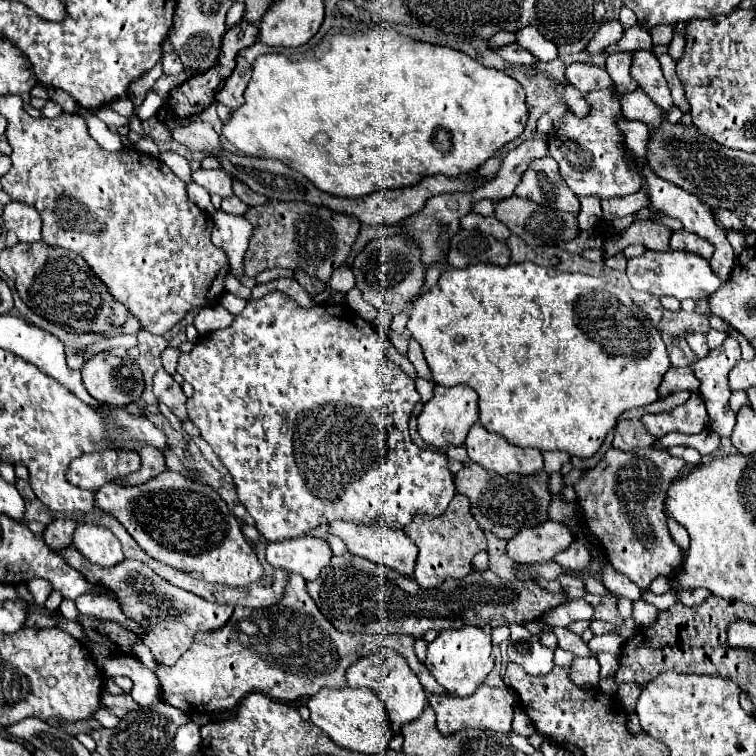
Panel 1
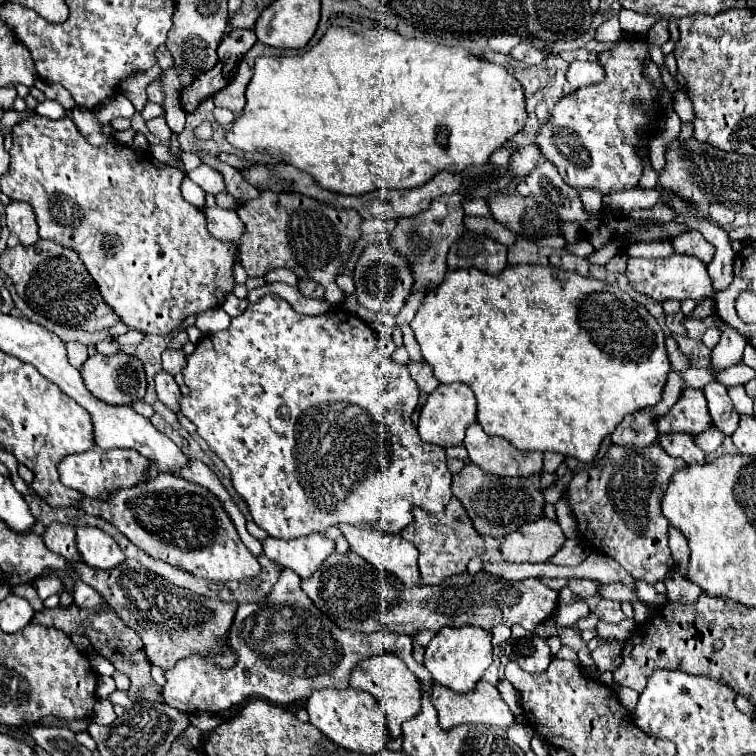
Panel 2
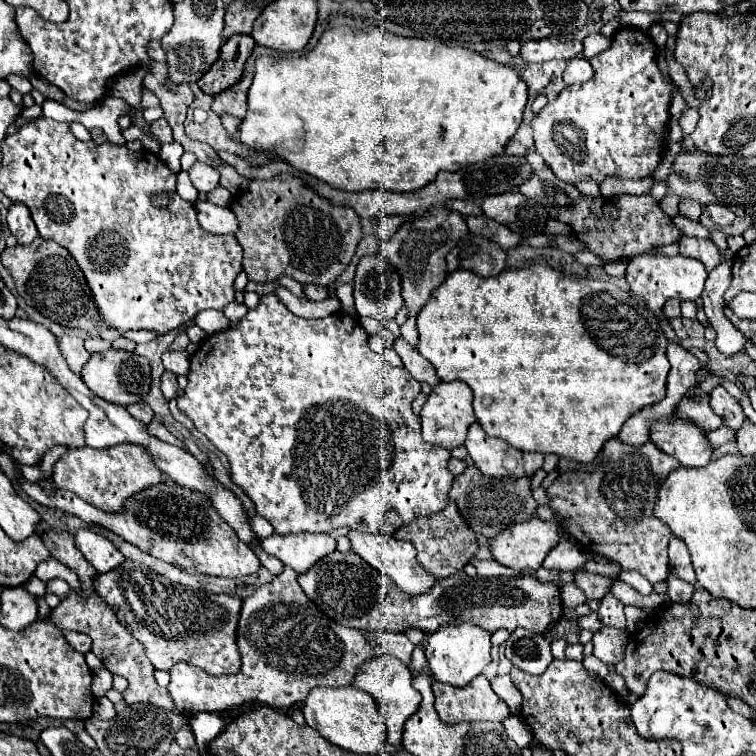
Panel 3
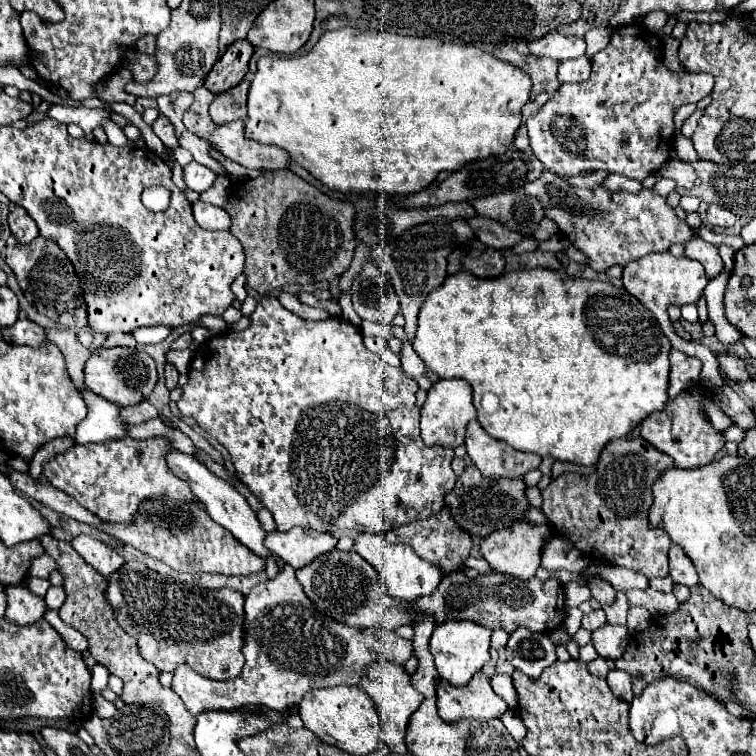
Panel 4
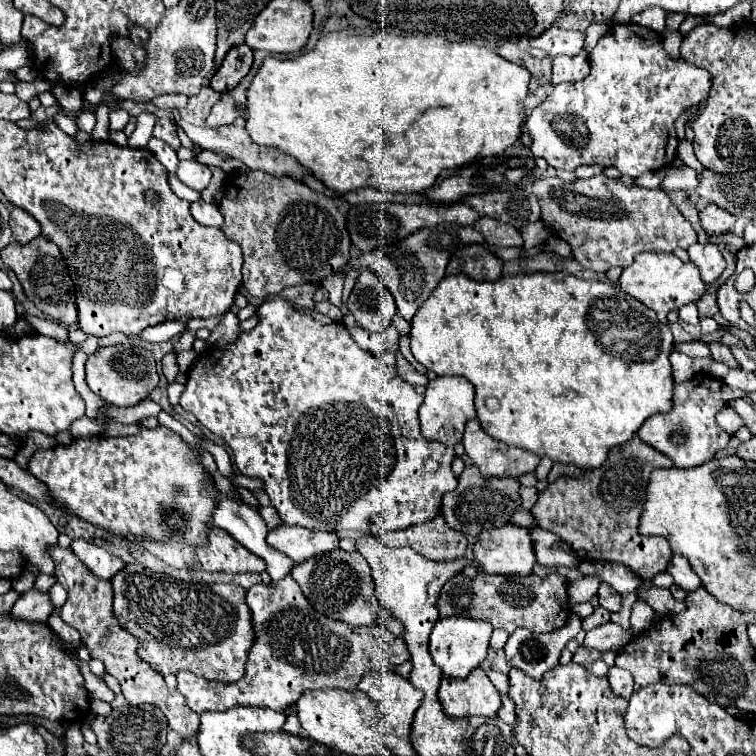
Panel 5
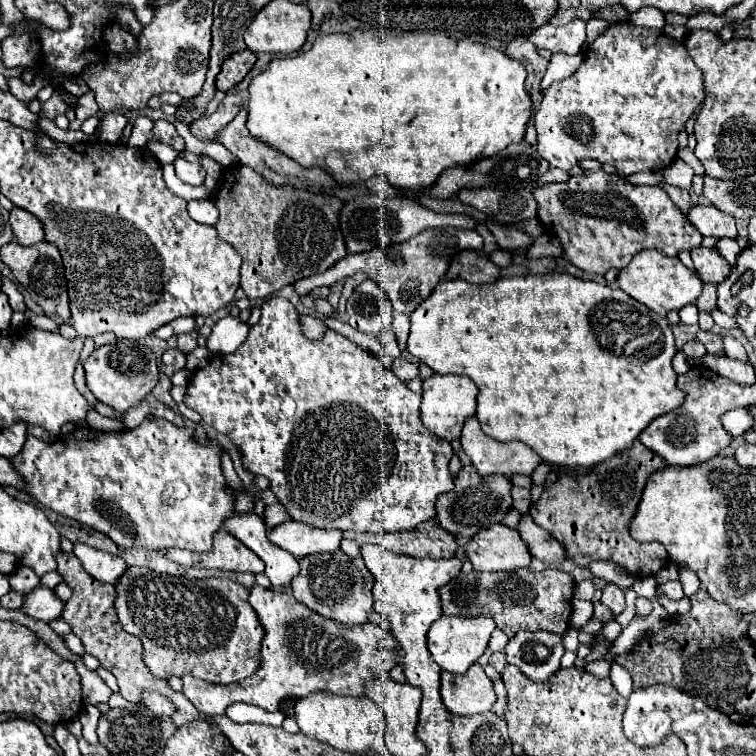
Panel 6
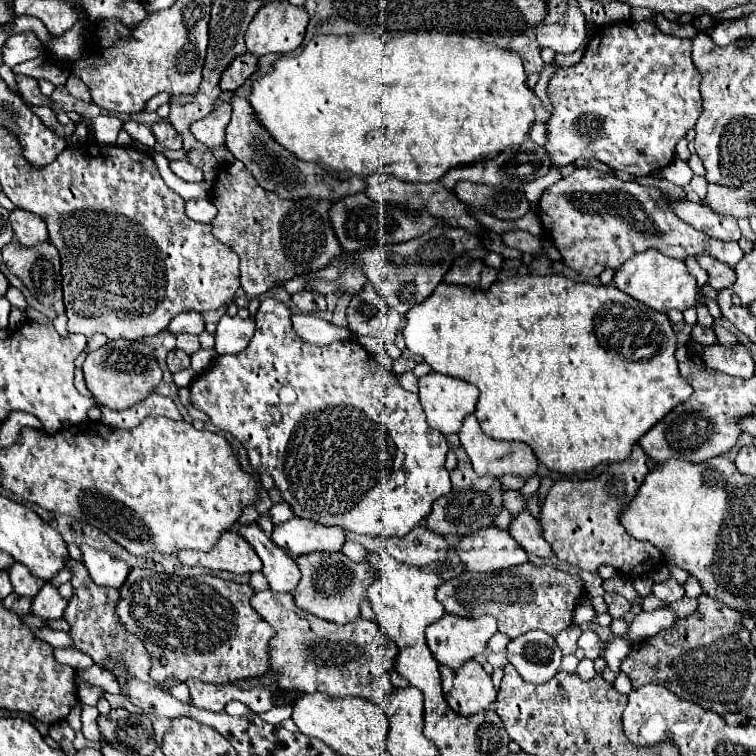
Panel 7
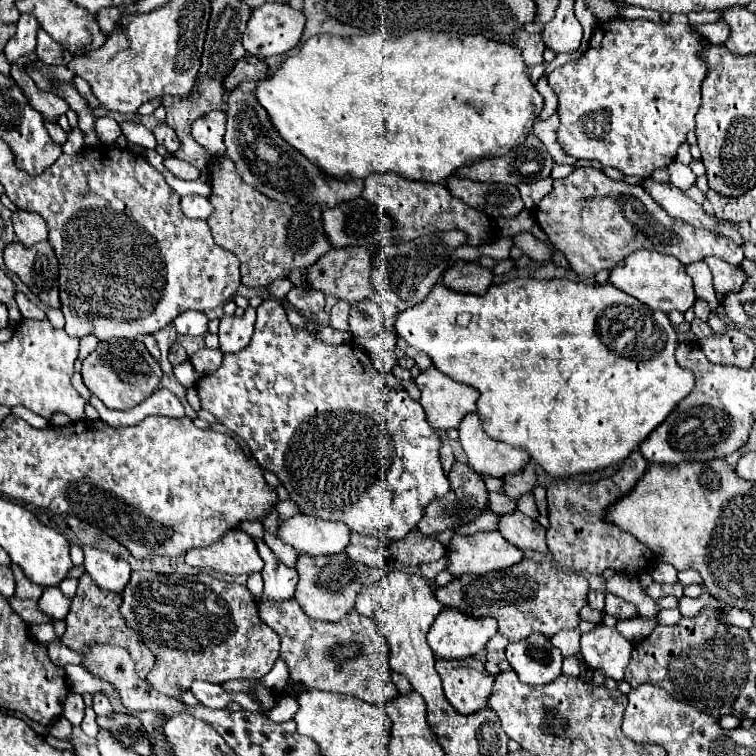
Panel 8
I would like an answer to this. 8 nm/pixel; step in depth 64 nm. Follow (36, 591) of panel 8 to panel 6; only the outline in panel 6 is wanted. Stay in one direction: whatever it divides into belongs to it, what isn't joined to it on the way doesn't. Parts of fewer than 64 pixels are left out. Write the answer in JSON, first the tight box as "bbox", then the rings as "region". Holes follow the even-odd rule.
{"bbox":[10,566,40,594],"region":[[[18,566],[18,570],[10,576],[10,586],[20,592],[20,594],[28,594],[32,592],[32,588],[36,588],[40,584],[40,578],[28,568],[28,566]]]}

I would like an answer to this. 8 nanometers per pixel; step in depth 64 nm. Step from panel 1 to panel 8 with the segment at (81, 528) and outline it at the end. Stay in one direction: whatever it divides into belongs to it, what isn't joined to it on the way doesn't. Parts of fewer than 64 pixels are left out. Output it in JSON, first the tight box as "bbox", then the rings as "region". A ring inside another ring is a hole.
{"bbox":[84,546,132,592],"region":[[[84,546],[84,554],[86,554],[84,568],[100,588],[114,592],[124,590],[132,572],[128,562],[92,546]]]}

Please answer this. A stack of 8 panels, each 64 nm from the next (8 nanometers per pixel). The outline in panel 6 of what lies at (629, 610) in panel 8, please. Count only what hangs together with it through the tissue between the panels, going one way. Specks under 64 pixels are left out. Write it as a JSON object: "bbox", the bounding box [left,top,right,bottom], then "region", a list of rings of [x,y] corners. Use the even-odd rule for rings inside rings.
{"bbox":[600,584,626,616],"region":[[[608,584],[608,586],[602,590],[600,602],[604,602],[604,606],[608,606],[614,616],[620,614],[620,612],[626,608],[626,604],[624,604],[624,592],[622,592],[618,586],[614,586],[614,584]]]}

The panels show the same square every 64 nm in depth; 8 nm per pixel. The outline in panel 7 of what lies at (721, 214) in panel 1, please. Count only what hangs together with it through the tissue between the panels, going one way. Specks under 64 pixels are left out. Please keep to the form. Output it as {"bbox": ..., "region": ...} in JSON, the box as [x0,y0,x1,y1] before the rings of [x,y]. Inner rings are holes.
{"bbox":[668,198,740,240],"region":[[[668,198],[668,202],[680,220],[702,230],[706,236],[720,238],[720,240],[740,240],[740,230],[732,216],[720,216],[718,212],[712,212],[704,204],[694,204],[694,202],[686,202],[686,200],[672,202]]]}

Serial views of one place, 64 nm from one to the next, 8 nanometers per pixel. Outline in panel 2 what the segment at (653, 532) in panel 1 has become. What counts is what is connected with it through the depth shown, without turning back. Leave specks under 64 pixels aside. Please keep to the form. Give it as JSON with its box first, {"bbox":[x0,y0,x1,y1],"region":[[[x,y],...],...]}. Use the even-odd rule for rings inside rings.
{"bbox":[566,444,684,584],"region":[[[612,444],[596,466],[576,472],[566,490],[570,494],[570,506],[578,520],[580,534],[586,538],[586,542],[594,550],[600,550],[606,556],[614,558],[636,582],[644,580],[648,584],[654,584],[656,580],[664,580],[676,568],[668,546],[668,520],[660,516],[660,496],[664,496],[664,488],[668,486],[672,472],[684,466],[684,460],[668,456],[658,444],[646,448],[622,448]]]}

